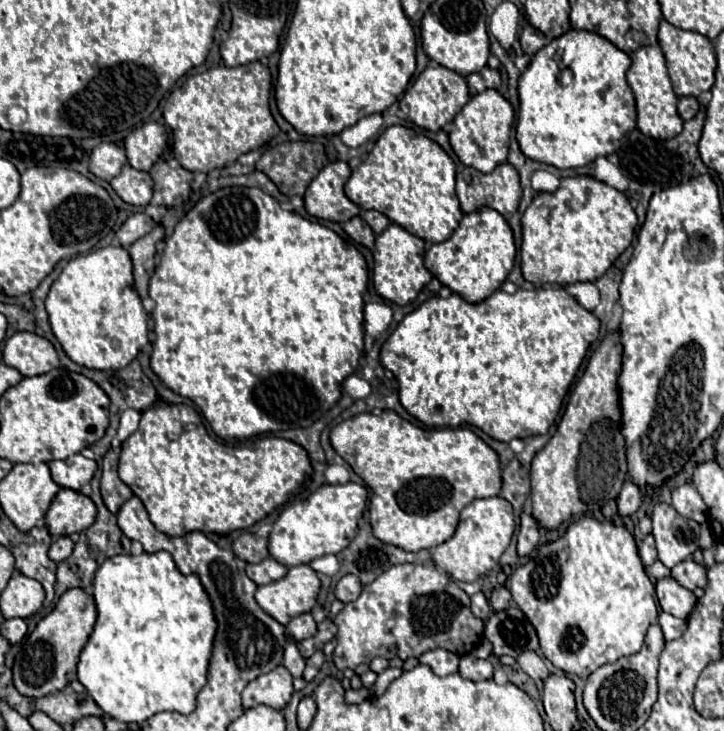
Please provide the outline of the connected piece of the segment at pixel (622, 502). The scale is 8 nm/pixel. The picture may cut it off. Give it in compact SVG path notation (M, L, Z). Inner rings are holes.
M625 481L619 497L617 497L617 503L619 503L619 515L631 515L635 513L641 503L643 503L643 491L639 485L635 485L633 481Z

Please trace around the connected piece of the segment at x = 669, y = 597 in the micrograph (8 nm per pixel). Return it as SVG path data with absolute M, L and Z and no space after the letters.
M671 575L657 581L657 599L665 613L671 613L681 619L687 619L687 615L691 613L695 601L697 601L695 595L691 591L687 591L685 587L681 587L679 583L675 583L675 579L671 579Z

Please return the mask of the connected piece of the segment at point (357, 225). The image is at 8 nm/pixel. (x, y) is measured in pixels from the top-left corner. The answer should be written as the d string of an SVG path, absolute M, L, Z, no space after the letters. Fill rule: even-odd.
M353 217L347 223L343 223L343 231L359 245L373 249L375 247L375 233L371 231L371 227L361 219L361 217Z

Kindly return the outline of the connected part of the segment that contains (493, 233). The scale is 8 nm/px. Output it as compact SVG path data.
M481 207L475 213L463 215L459 227L447 241L431 245L431 249L425 253L425 267L467 303L481 303L493 295L507 279L515 263L515 253L517 249L513 231L503 215L491 207Z

